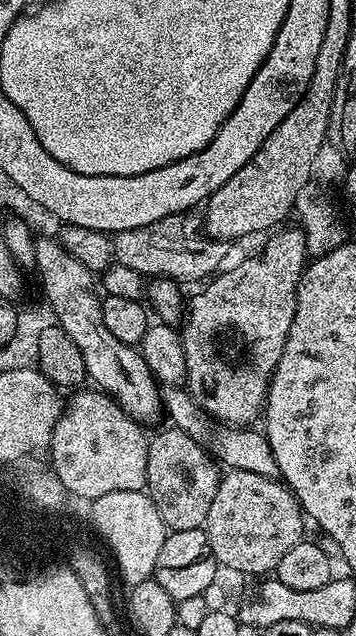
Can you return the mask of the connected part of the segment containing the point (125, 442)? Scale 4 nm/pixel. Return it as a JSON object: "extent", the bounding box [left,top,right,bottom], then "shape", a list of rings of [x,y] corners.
{"extent":[48,391,148,498],"shape":[[[78,391],[65,402],[61,419],[52,431],[48,450],[52,470],[69,492],[95,498],[112,491],[145,490],[148,471],[148,433],[107,393]]]}

